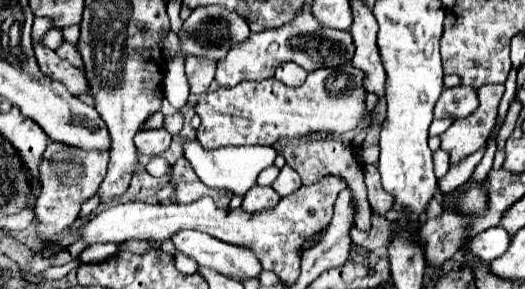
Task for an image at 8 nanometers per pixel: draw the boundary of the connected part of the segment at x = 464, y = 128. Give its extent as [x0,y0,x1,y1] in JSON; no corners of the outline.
[441,85,505,166]

